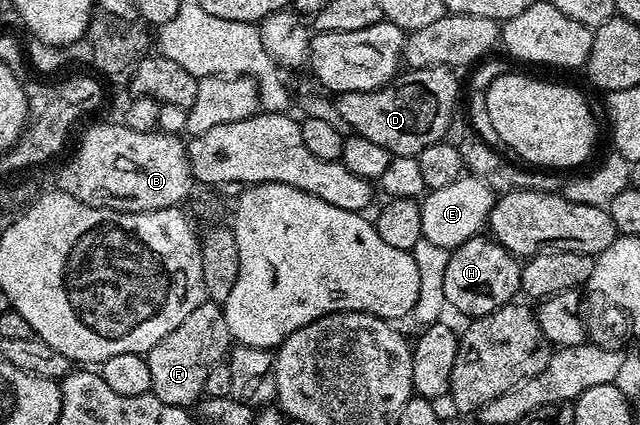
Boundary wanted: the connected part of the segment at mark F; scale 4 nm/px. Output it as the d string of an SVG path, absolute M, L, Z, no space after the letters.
M210 301L197 305L173 333L161 337L161 341L147 352L145 358L153 377L151 394L165 401L165 405L194 408L204 398L209 369L228 358L232 343L222 306Z

